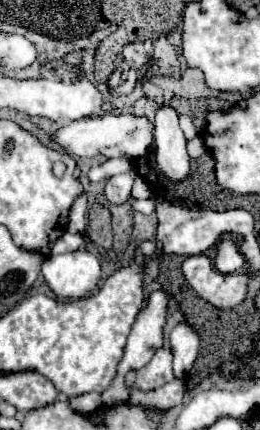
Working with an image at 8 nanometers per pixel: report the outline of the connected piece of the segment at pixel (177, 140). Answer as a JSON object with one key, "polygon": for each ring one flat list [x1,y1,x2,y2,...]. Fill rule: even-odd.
{"polygon":[[164,105,154,117,156,165,170,183,180,183,190,175,186,139,178,127,178,113]]}

